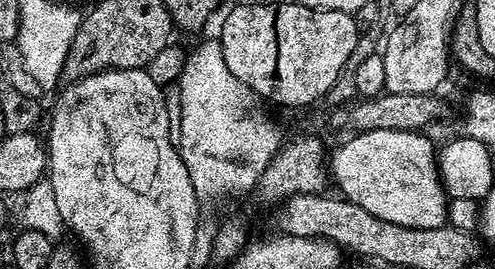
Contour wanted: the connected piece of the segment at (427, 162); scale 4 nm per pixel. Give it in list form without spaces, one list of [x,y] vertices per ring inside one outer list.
[[[372,130],[366,134],[353,134],[350,142],[345,142],[337,151],[331,154],[331,178],[337,181],[337,186],[343,197],[351,204],[359,204],[359,208],[364,208],[366,212],[371,212],[371,216],[379,216],[379,220],[387,220],[387,224],[403,224],[403,228],[439,228],[446,225],[449,217],[449,204],[445,193],[445,185],[441,182],[441,172],[439,169],[439,154],[433,150],[433,142],[426,135],[428,133],[416,130]]]

